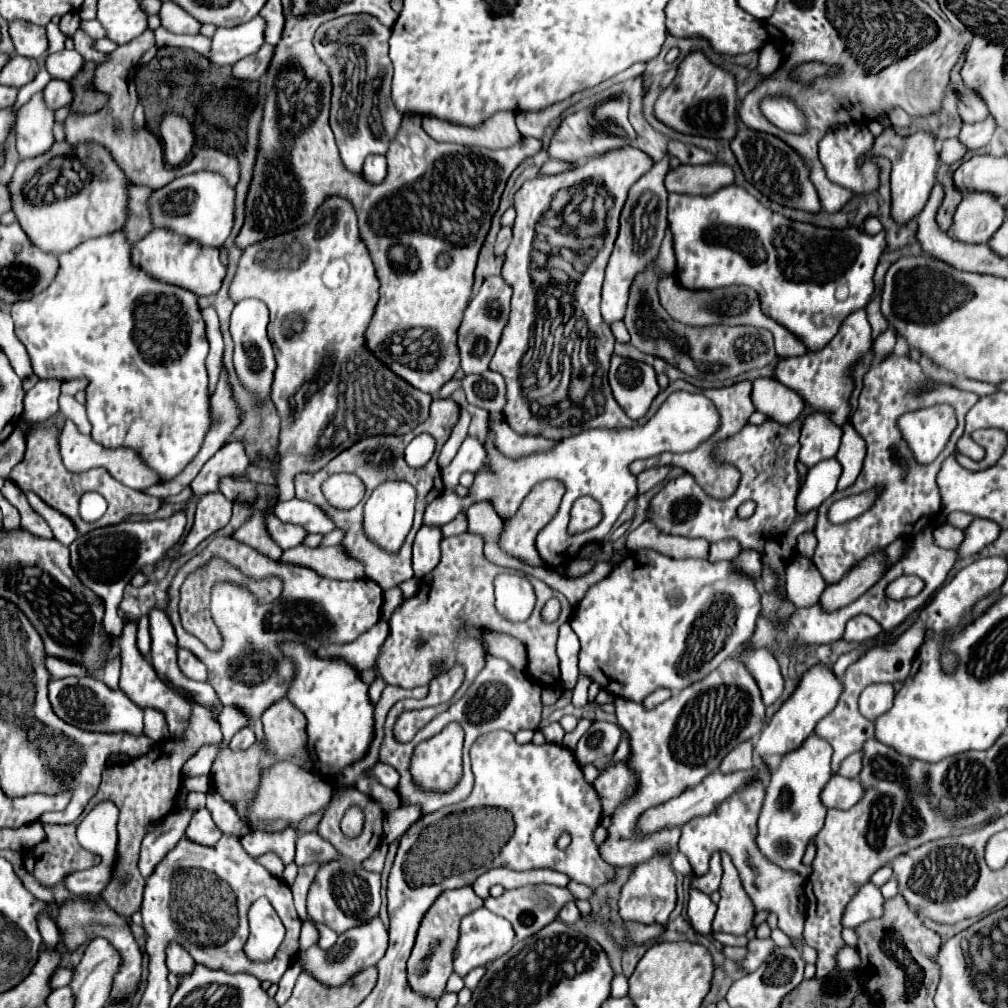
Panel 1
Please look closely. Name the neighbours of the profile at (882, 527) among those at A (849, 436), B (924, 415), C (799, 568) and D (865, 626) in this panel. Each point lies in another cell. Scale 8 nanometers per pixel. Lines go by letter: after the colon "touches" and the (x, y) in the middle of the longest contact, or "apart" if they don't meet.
A: touches (864, 457)
B: touches (908, 442)
C: touches (819, 572)
D: apart

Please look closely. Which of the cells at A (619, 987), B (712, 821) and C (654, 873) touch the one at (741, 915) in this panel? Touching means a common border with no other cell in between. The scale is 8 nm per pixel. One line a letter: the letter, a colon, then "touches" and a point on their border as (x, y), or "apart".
A: apart
B: touches (740, 879)
C: apart

